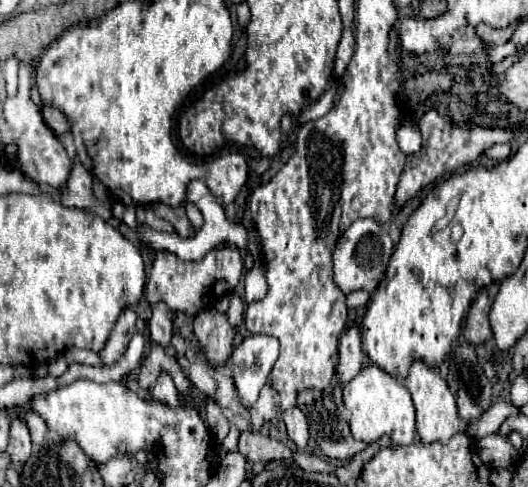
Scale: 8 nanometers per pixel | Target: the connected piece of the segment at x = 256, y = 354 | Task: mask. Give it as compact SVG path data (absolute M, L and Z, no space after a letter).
M249 335L233 351L231 369L243 405L251 407L279 357L279 341L269 335Z

